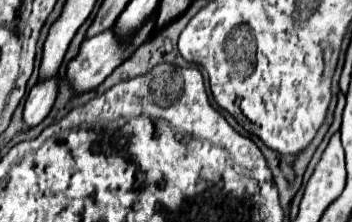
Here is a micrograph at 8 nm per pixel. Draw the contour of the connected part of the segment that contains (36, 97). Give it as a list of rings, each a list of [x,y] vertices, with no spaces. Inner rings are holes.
[[[52,77],[44,83],[36,83],[26,99],[24,105],[24,113],[22,113],[22,121],[26,125],[26,129],[36,127],[52,109],[54,99],[56,99],[56,87],[58,87],[58,79]]]

